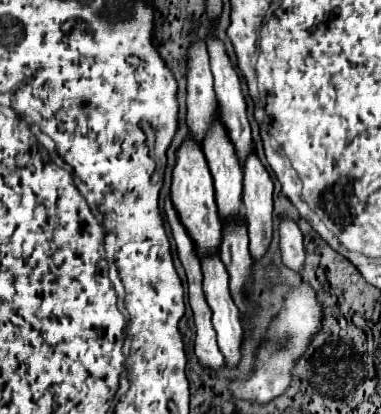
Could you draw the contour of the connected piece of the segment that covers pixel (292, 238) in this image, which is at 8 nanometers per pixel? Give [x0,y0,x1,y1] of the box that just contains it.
[279,214,305,270]

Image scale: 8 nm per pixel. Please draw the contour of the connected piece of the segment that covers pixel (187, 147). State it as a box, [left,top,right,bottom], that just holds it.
[171,136,221,252]

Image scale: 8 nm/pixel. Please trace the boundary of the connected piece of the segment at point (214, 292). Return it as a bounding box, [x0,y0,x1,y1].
[201,254,241,366]

